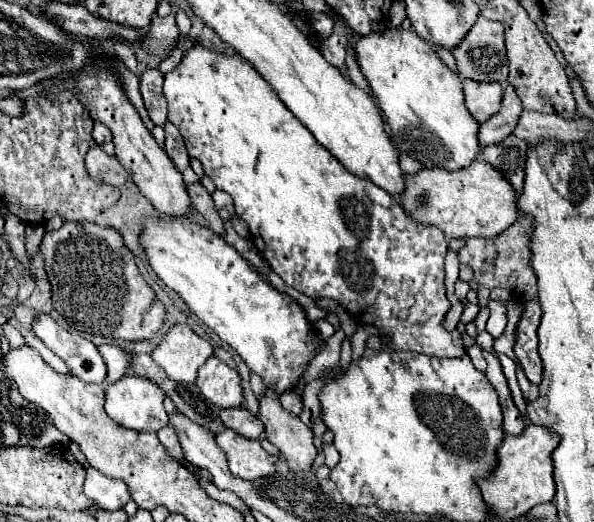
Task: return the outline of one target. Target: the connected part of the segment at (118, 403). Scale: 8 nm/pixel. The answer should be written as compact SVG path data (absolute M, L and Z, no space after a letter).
M124 376L124 380L118 380L116 384L106 386L106 414L126 430L134 432L158 432L160 428L168 426L168 414L162 406L164 392L156 388L150 380L142 380L140 376Z

